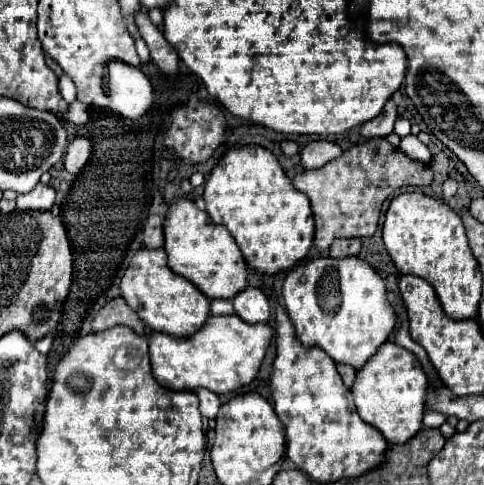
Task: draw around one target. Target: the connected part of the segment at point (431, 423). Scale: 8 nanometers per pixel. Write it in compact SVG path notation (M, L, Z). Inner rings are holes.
M425 412L425 416L423 416L423 426L425 426L425 428L439 428L445 420L447 420L447 418L445 418L443 414L439 414L439 412Z

